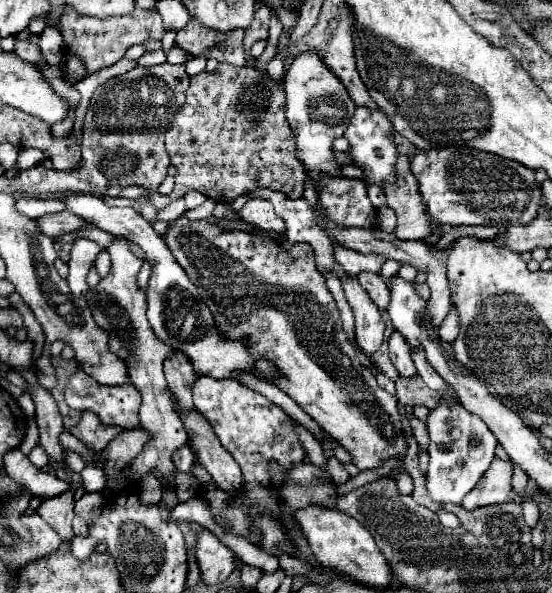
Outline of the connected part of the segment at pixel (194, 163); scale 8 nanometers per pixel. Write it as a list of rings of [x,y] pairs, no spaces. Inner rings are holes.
[[[218,64],[216,72],[200,72],[192,76],[190,88],[186,92],[186,104],[178,112],[174,124],[166,132],[166,152],[176,168],[174,190],[166,196],[156,196],[158,206],[164,208],[170,202],[182,198],[188,190],[198,190],[216,202],[232,202],[240,194],[254,192],[258,188],[270,188],[286,194],[290,200],[302,198],[302,186],[306,172],[296,156],[294,134],[282,134],[282,106],[284,90],[280,84],[272,82],[270,76],[262,76],[250,66],[228,66]],[[292,162],[292,172],[282,172],[286,164]]]

